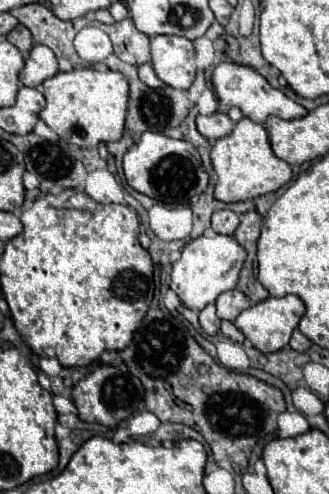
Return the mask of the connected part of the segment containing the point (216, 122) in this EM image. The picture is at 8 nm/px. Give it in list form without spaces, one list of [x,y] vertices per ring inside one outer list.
[[[214,112],[210,116],[198,116],[196,118],[196,128],[204,138],[218,140],[218,138],[224,138],[232,132],[234,122],[228,118],[228,114]]]

